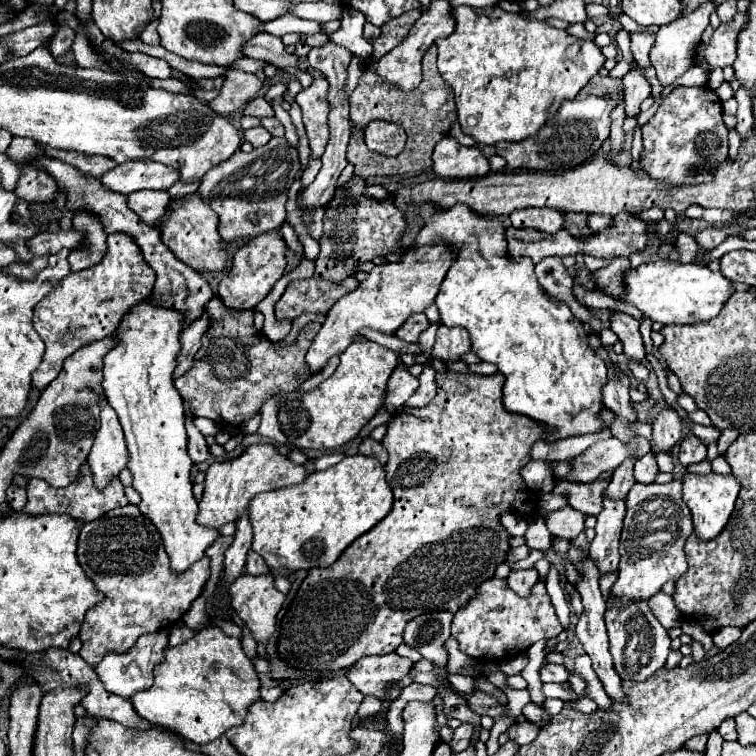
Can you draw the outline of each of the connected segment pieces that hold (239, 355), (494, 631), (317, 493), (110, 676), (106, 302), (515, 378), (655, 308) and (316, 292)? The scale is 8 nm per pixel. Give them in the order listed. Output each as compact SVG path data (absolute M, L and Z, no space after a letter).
M215 296L205 304L205 314L209 314L211 324L201 340L199 352L195 354L195 364L189 372L175 380L175 388L183 396L185 406L189 406L197 416L211 418L225 430L241 426L243 420L259 414L261 404L269 396L295 390L313 376L309 364L305 362L305 354L321 330L319 322L309 322L305 328L301 328L295 344L275 346L253 326L251 310L229 310Z
M489 578L489 582L477 586L477 598L461 606L451 622L451 636L457 638L459 650L477 660L495 660L499 654L515 656L539 640L559 636L563 630L543 580L533 586L529 596L521 598L507 586L507 580Z
M345 456L339 464L313 472L305 482L279 488L273 492L261 492L249 502L249 518L253 524L253 550L265 560L271 570L309 570L313 566L331 566L341 552L379 524L393 506L393 492L385 480L385 468L375 456Z
M159 630L153 634L143 634L137 644L123 652L123 654L107 654L97 666L95 672L101 678L101 682L105 684L105 690L123 696L123 698L131 698L135 692L141 692L145 688L149 688L153 684L153 668L157 662L161 662L161 654L167 648L167 632Z
M127 234L107 236L107 254L103 260L87 270L71 272L61 280L57 290L49 292L37 306L33 316L33 326L41 340L45 342L45 356L39 368L33 372L33 388L45 390L61 372L63 360L71 356L79 346L85 346L93 340L109 336L121 314L153 292L155 274L153 268L143 260L141 250Z
M423 204L421 206L421 214L425 218L425 228L417 234L415 238L415 244L433 244L435 240L443 240L447 242L449 246L455 246L459 250L457 254L457 260L455 264L449 268L441 288L439 288L439 296L435 298L435 304L439 308L439 314L441 314L441 322L445 326L463 326L467 332L469 332L469 338L471 338L471 350L485 362L493 362L499 372L505 376L505 384L503 384L503 408L507 412L513 412L513 414L523 414L523 416L529 416L537 422L541 422L547 430L547 438L545 442L547 444L553 444L557 440L565 440L565 438L573 438L573 436L585 436L585 434L593 434L593 432L601 432L605 428L605 424L601 422L599 418L599 412L603 410L603 400L601 400L601 390L607 382L607 372L605 372L605 362L601 358L597 358L597 354L589 348L589 340L587 340L587 332L583 328L583 324L571 314L569 306L565 302L559 302L555 298L551 298L543 286L537 282L537 276L533 272L533 262L531 258L519 258L519 260L513 260L507 256L507 242L505 242L505 226L501 224L501 220L497 218L487 218L487 216L479 216L475 212L471 212L465 204L457 204L453 206L451 210L439 210L431 204Z
M669 260L649 262L641 264L637 270L629 270L625 274L625 286L625 302L637 306L653 322L661 324L691 324L711 320L735 292L733 284L721 272L711 272L707 266L695 262L681 264Z
M353 276L345 278L345 282L325 282L317 278L293 280L275 304L275 316L279 320L295 320L303 312L327 312L341 296L353 292L357 284Z

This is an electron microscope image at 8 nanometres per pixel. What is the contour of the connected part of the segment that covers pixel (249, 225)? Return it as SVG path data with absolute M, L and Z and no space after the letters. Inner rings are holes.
M271 138L267 146L255 148L249 154L237 150L233 158L227 158L225 162L219 162L217 168L209 170L199 186L199 192L219 216L221 238L231 242L279 228L285 222L285 200L297 170L297 148L289 146L285 138Z

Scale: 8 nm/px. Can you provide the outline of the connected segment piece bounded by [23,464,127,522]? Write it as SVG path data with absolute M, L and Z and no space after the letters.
M87 464L81 466L81 478L77 482L69 484L67 488L53 488L45 480L31 478L29 480L29 486L27 486L27 494L29 494L29 502L23 508L25 514L33 514L33 516L37 516L37 514L69 514L75 520L83 520L83 522L97 520L105 512L109 512L109 510L113 510L117 506L125 506L127 504L127 496L125 496L125 490L123 490L121 480L115 478L103 492L99 492L93 486L93 480L91 480L91 474L89 474Z

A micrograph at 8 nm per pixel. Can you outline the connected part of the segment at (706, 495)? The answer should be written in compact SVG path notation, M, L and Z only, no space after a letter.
M687 472L683 476L683 500L691 510L693 524L695 524L695 534L701 540L713 540L715 536L721 534L721 530L725 528L725 524L727 524L727 520L729 520L729 516L735 508L737 494L739 494L739 482L731 474L723 476L723 474L711 472L711 474L703 476L703 474Z

